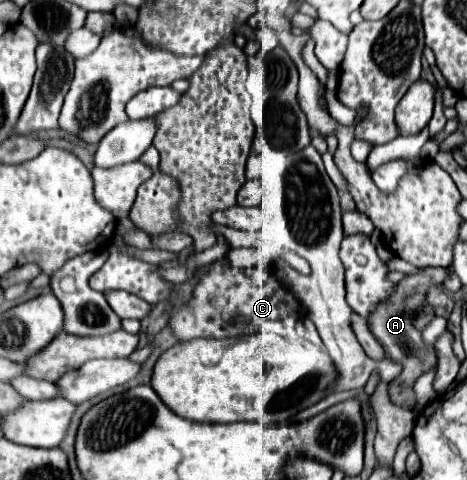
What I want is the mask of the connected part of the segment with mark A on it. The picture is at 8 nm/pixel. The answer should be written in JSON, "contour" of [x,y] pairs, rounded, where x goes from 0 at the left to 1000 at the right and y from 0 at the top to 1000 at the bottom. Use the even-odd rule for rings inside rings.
{"contour":[[[908,556],[899,569],[874,569],[848,590],[839,606],[839,631],[814,631],[814,640],[784,660],[788,685],[822,727],[822,748],[839,748],[861,760],[861,777],[844,790],[844,798],[857,806],[882,806],[882,798],[891,798],[908,773],[925,773],[925,765],[938,760],[938,735],[929,719],[912,719],[904,690],[891,690],[891,648],[899,648],[899,640],[912,631],[921,598],[946,594],[955,577],[959,560],[951,556]]]}

